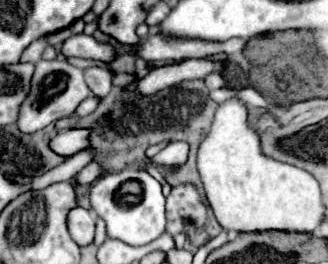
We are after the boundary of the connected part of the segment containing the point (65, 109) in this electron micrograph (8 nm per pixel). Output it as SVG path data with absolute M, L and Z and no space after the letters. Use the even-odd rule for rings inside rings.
M40 60L40 62L36 62L36 70L34 70L34 76L30 82L28 98L20 104L16 126L24 134L34 134L34 132L46 128L48 124L54 124L60 118L72 116L76 112L78 104L82 100L86 100L88 96L90 96L90 88L84 82L82 70L78 70L76 66L62 62L62 60L50 60L50 62Z

